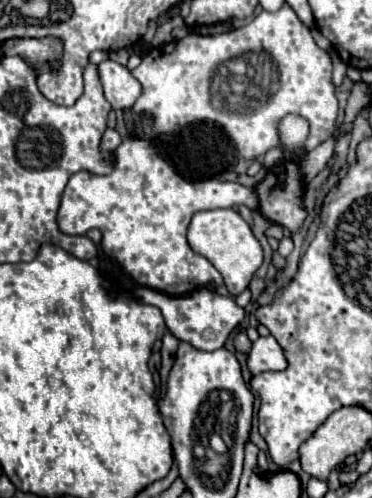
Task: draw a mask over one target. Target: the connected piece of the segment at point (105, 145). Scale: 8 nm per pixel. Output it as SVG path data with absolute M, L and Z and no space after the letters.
M108 128L104 132L104 136L102 136L102 150L110 150L112 152L112 150L116 150L120 146L120 142L122 142L122 136L116 130Z

